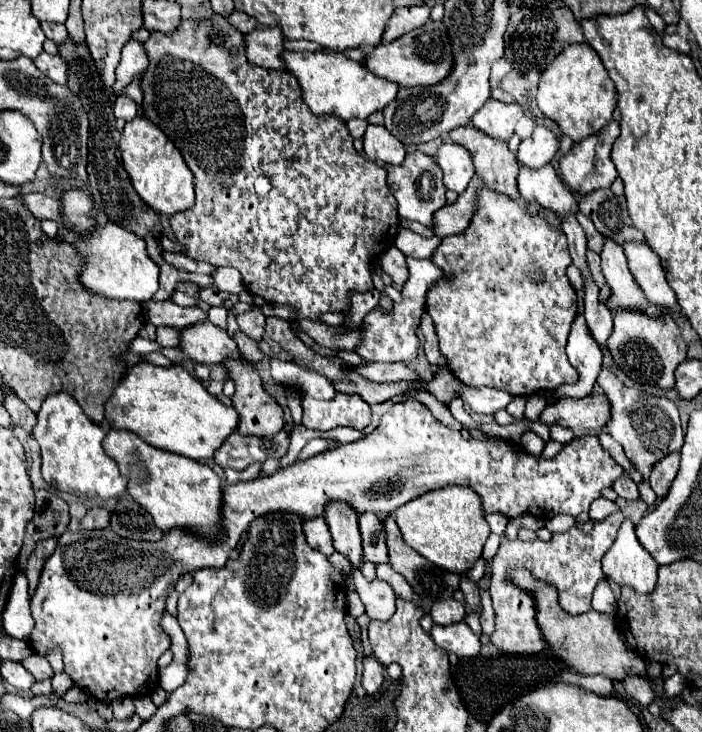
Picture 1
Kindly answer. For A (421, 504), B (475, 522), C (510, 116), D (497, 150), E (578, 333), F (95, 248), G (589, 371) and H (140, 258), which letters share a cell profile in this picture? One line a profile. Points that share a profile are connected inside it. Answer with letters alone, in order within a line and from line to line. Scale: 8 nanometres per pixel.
A B
C
D
E G
F H

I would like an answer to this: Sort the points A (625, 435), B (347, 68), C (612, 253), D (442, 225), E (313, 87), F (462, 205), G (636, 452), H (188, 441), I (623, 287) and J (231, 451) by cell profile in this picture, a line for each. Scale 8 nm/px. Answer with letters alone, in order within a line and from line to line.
A G
B E
C I
D F
H
J

